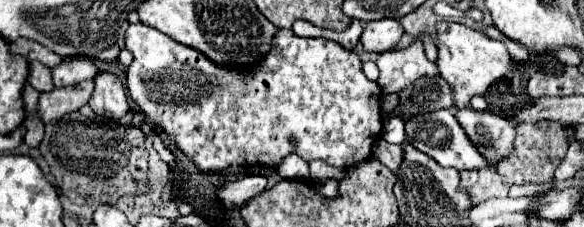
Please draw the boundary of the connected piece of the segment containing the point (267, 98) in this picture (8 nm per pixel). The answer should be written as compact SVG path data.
M131 24L125 32L125 44L127 50L133 54L133 62L127 68L127 90L129 96L133 98L133 102L141 108L143 116L149 120L149 124L159 126L171 142L177 144L177 148L205 174L215 174L221 172L229 166L255 166L255 164L263 164L269 168L275 168L281 158L289 156L289 154L297 154L303 160L323 160L335 168L351 168L361 160L367 160L371 156L371 146L375 140L379 140L381 136L381 128L383 128L383 118L381 118L381 106L379 106L379 98L381 98L381 88L375 80L369 80L363 72L363 62L359 58L359 54L355 54L353 50L343 48L339 42L333 40L325 40L325 38L301 38L297 36L293 30L285 30L281 28L275 38L273 38L273 46L271 50L261 56L261 60L253 66L253 68L233 68L233 66L223 66L213 62L211 58L207 58L203 52L197 52L191 46L179 44L173 38L161 34L159 30L145 26L145 24Z

